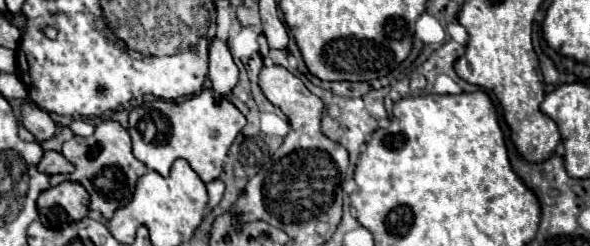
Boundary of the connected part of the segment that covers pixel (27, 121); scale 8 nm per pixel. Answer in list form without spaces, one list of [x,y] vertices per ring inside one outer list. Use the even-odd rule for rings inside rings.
[[[25,100],[21,104],[21,114],[23,114],[23,126],[37,138],[37,142],[43,142],[55,136],[57,126],[47,110],[41,110],[31,100]]]

